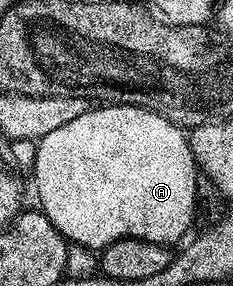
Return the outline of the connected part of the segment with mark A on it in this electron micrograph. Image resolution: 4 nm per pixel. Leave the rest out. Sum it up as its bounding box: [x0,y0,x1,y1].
[35,104,198,248]

